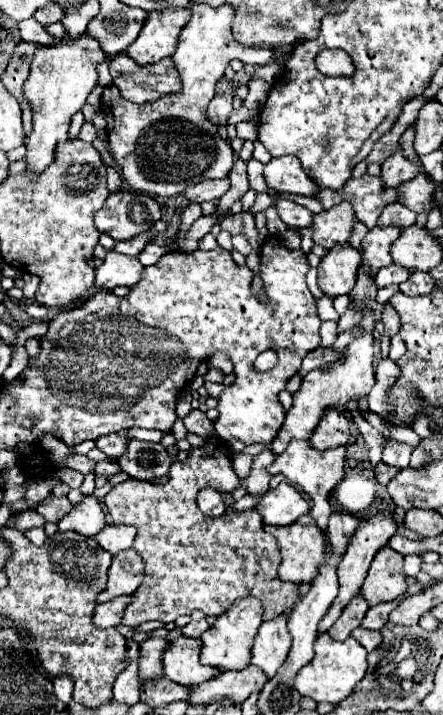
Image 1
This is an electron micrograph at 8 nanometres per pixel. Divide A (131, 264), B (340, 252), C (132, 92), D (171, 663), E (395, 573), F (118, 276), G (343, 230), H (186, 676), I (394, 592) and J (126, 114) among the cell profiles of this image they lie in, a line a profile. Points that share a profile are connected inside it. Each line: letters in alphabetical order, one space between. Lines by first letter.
A F
B
C
D H
E I
G
J

